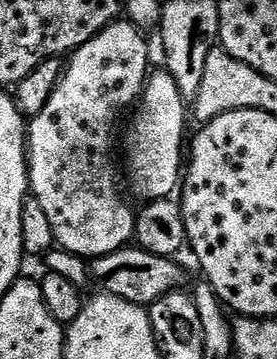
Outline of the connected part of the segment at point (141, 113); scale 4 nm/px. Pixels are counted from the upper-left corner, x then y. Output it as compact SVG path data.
M165 68L159 69L159 74L158 71L151 73L147 78L146 87L142 89L142 97L133 114L134 123L126 138L126 166L130 169L130 178L138 185L140 193L147 194L147 199L171 197L179 189L184 174L188 102L180 96L176 80L172 80Z

